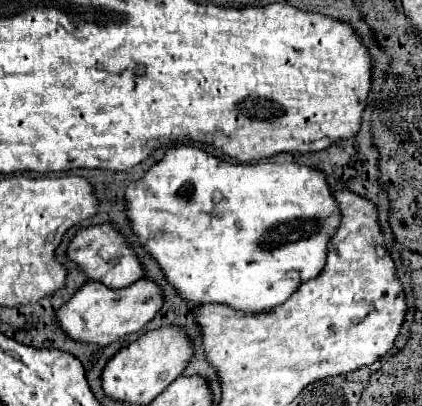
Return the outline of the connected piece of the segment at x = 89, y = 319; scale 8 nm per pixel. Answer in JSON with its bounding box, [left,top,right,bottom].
[56,279,162,347]

